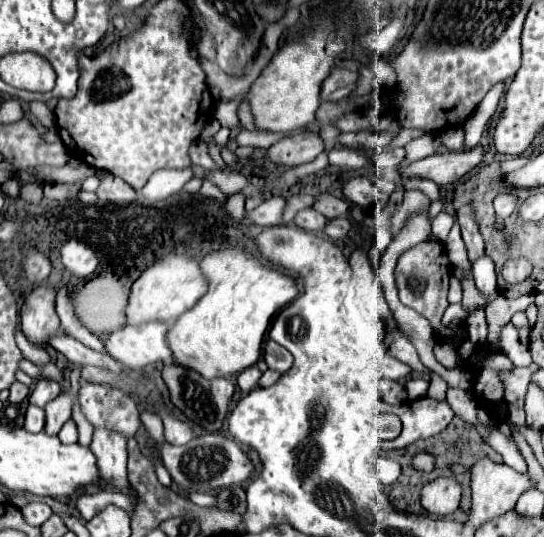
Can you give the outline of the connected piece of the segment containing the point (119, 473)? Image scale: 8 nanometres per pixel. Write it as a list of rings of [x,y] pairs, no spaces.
[[[97,428],[93,432],[91,452],[97,456],[101,478],[113,484],[119,492],[131,494],[127,480],[127,436],[115,430]]]

